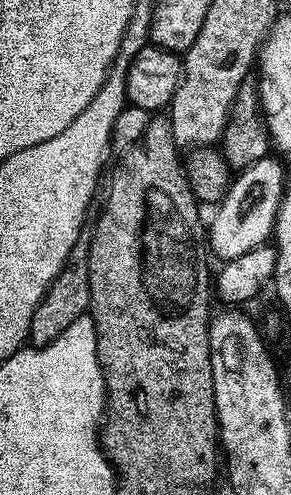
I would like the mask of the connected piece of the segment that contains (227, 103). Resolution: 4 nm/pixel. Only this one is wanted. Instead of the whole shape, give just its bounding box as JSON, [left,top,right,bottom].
[171,36,251,149]

